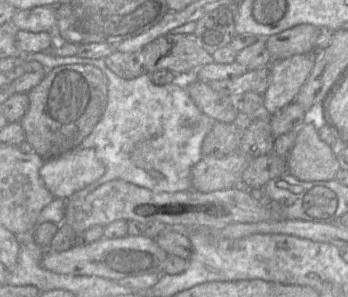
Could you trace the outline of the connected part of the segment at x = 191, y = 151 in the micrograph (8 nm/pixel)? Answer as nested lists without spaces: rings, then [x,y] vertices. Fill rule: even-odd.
[[[24,52],[24,55],[26,56],[25,62],[32,61],[32,60],[39,61],[47,70],[51,70],[57,66],[66,65],[66,64],[89,64],[89,65],[94,65],[98,67],[99,69],[101,69],[106,75],[107,80],[108,80],[108,103],[107,103],[106,110],[102,118],[100,119],[100,121],[97,123],[97,125],[93,129],[93,131],[82,141],[80,145],[80,148],[92,148],[95,150],[97,157],[105,164],[106,172],[98,180],[89,184],[83,189],[74,192],[66,200],[84,199],[93,190],[103,185],[104,183],[112,181],[112,180],[123,180],[131,184],[134,184],[136,186],[151,190],[153,192],[183,192],[183,191],[188,191],[192,189],[191,170],[203,158],[203,154],[202,154],[203,140],[208,134],[208,132],[211,130],[213,124],[216,121],[214,121],[211,117],[204,114],[199,109],[199,107],[194,103],[194,101],[189,96],[183,82],[177,80],[168,85],[155,85],[151,80],[150,74],[148,73],[143,73],[140,76],[133,79],[123,79],[119,77],[118,75],[116,75],[113,71],[111,71],[106,66],[105,59],[83,58],[79,56],[59,57],[59,56],[52,56],[49,53],[48,55],[29,54],[29,53],[35,53],[35,52]]]

